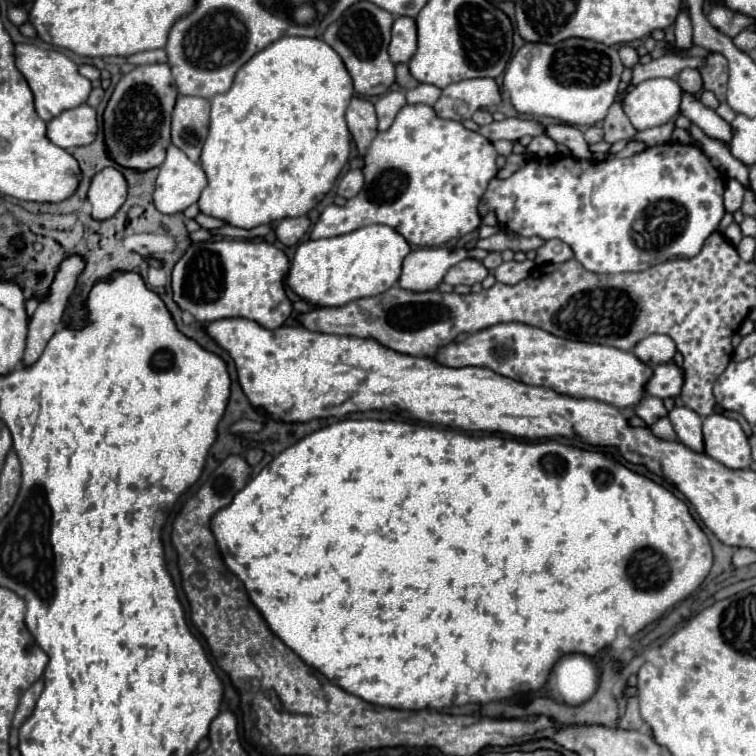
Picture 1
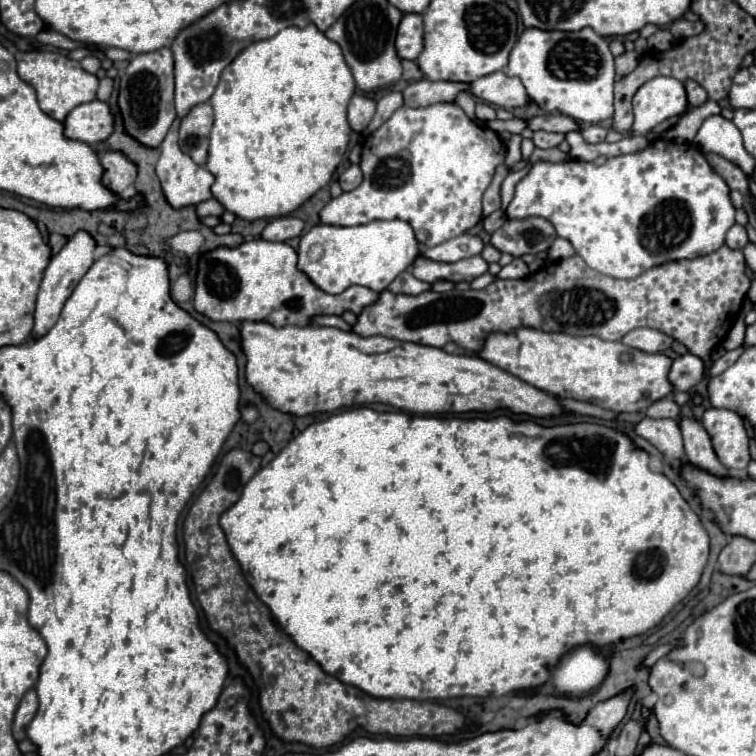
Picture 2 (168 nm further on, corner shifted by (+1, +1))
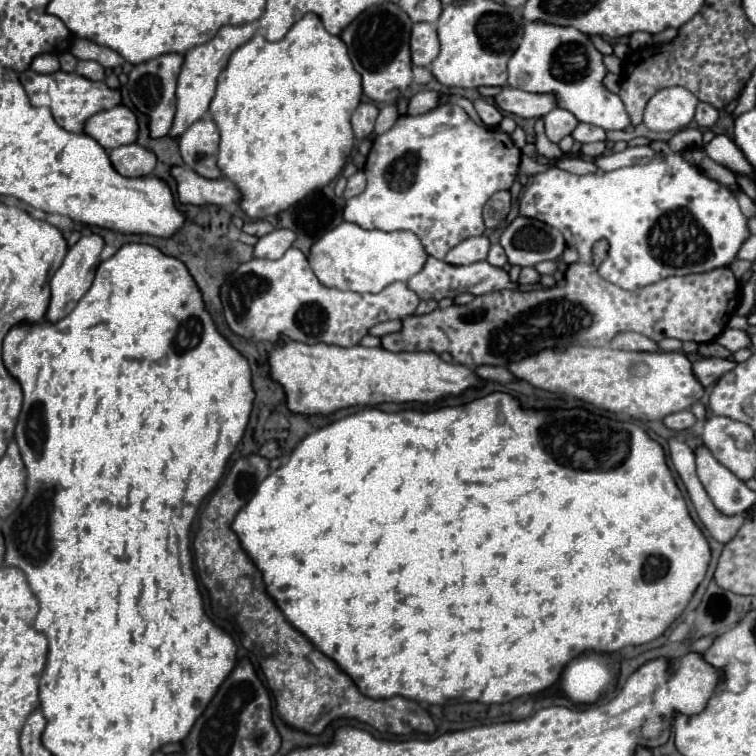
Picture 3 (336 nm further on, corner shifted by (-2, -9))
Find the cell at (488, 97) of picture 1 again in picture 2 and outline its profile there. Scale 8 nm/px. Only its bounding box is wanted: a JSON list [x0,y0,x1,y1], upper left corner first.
[470,71,530,109]

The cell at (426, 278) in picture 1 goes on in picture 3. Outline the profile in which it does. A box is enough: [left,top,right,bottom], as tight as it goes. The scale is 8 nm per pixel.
[445,235,489,265]

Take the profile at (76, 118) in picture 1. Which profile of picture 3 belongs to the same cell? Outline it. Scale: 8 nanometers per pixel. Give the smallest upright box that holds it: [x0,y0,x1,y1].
[83,105,137,149]

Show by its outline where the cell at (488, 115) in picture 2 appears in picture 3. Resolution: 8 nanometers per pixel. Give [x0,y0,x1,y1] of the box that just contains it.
[473,99,503,127]

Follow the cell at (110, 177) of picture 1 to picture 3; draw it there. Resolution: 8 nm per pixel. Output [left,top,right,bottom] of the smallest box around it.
[111,145,157,177]

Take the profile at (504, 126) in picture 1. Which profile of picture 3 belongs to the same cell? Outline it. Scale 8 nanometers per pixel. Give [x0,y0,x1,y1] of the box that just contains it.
[571,123,605,143]

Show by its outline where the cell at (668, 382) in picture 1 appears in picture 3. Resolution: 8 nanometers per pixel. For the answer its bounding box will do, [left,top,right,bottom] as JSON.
[693,359,737,387]

